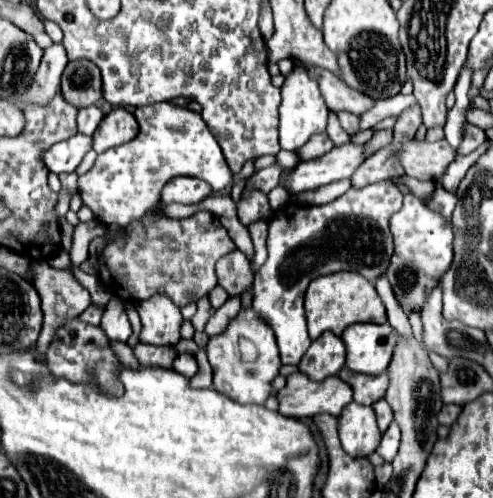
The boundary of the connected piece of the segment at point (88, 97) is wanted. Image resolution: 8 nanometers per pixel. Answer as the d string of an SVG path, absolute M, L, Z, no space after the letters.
M88 60L68 62L62 74L62 94L76 108L88 108L102 100L100 70Z

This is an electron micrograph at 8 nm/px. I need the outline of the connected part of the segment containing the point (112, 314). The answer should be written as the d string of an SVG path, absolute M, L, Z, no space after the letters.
M112 298L104 310L104 316L102 316L102 324L100 324L106 332L106 336L110 340L120 340L120 342L126 342L132 334L132 326L128 322L128 316L126 316L126 310L124 310L124 304L120 298Z

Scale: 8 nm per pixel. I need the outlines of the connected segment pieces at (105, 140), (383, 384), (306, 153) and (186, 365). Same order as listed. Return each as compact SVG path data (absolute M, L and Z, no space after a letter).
M114 108L102 118L100 126L94 132L94 150L102 154L108 148L130 142L132 138L136 138L136 134L138 134L138 122L134 114L124 108Z
M342 368L338 374L344 382L348 382L354 390L354 400L358 404L372 406L380 398L384 398L386 388L388 388L388 374L378 374L378 376L368 376L368 374L356 374L348 368Z
M320 134L320 136L312 136L312 140L306 142L306 146L302 146L302 150L298 154L300 154L302 160L310 160L310 158L326 154L332 148L334 148L332 140L326 134Z
M180 354L180 356L174 360L172 368L174 368L176 372L180 372L182 376L192 378L192 376L196 374L196 370L198 370L198 364L196 364L194 356L190 356L190 354Z

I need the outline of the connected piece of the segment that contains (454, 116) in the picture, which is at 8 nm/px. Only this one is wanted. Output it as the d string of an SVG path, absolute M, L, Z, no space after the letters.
M466 66L462 68L462 74L456 82L456 88L454 88L454 94L456 94L456 104L448 110L448 118L446 118L446 124L444 124L444 138L448 140L448 144L458 152L458 146L460 146L460 140L462 140L462 132L464 132L464 126L468 124L466 120L466 110L468 110L468 88L470 88L470 72L466 70Z

